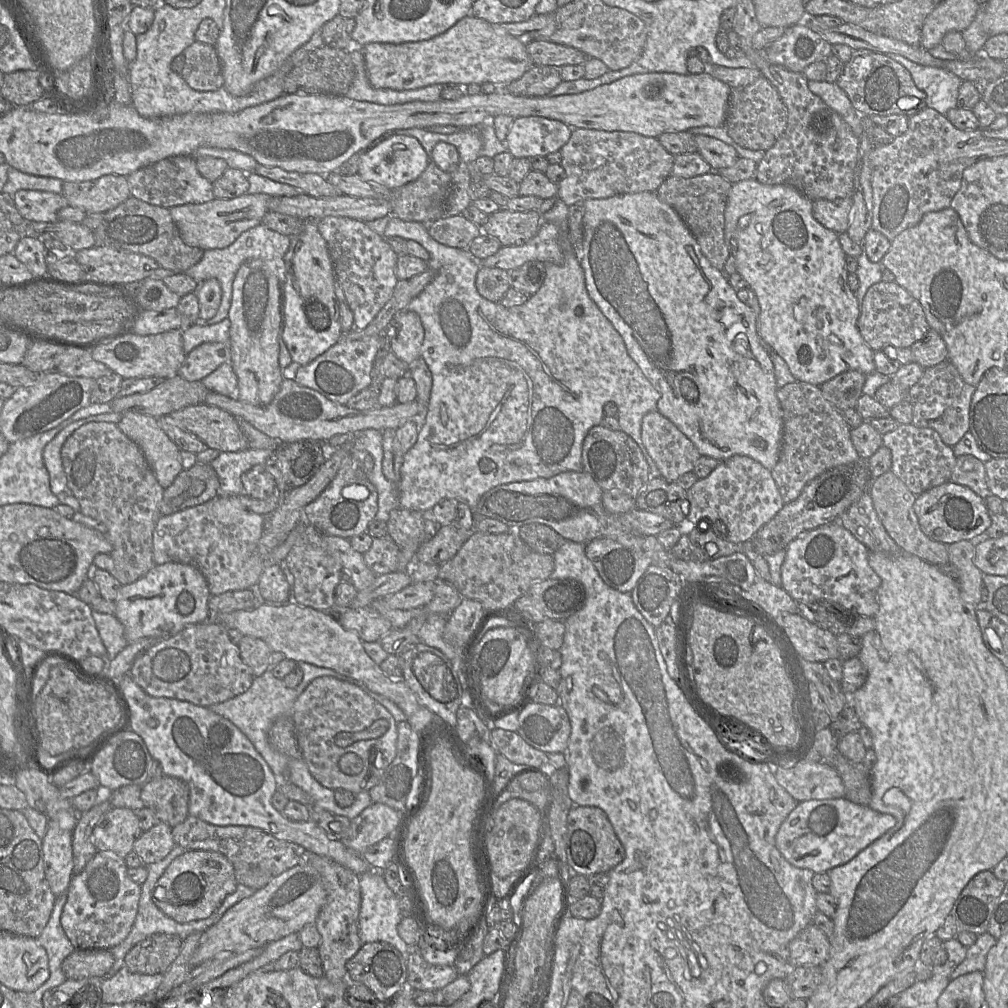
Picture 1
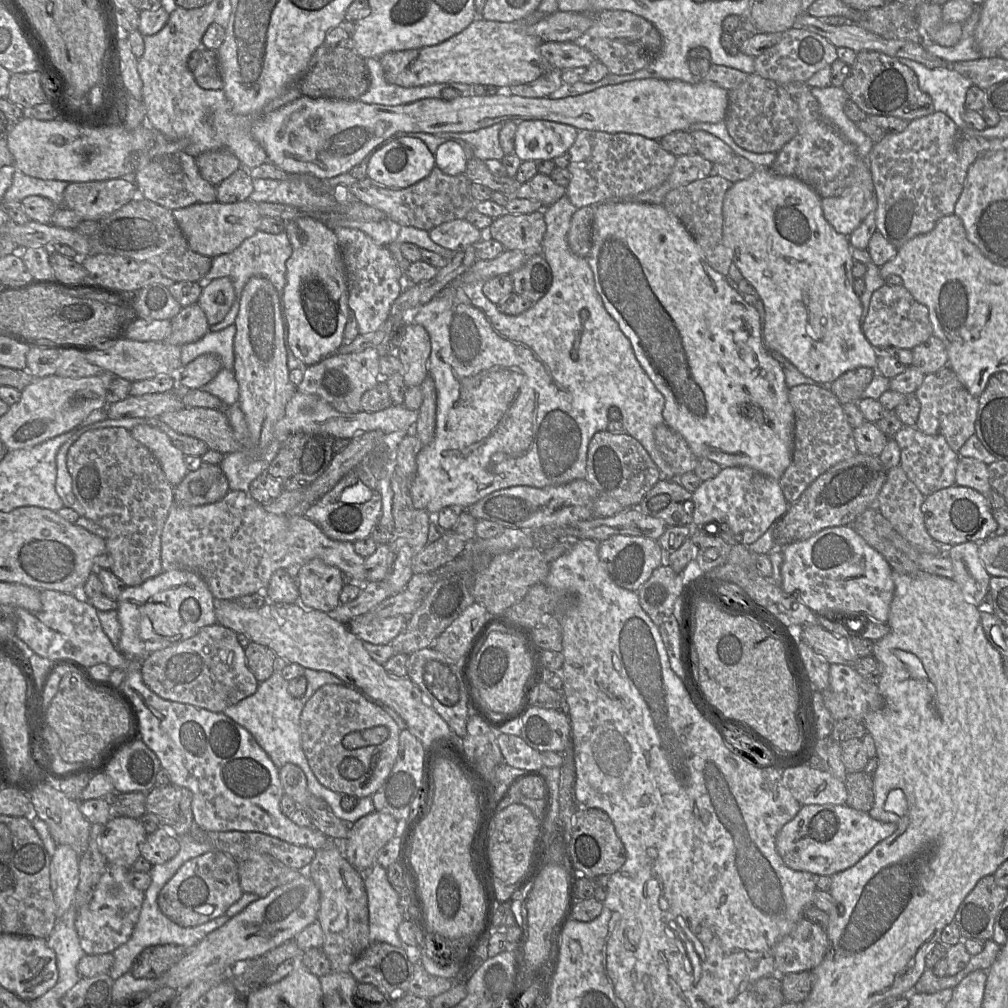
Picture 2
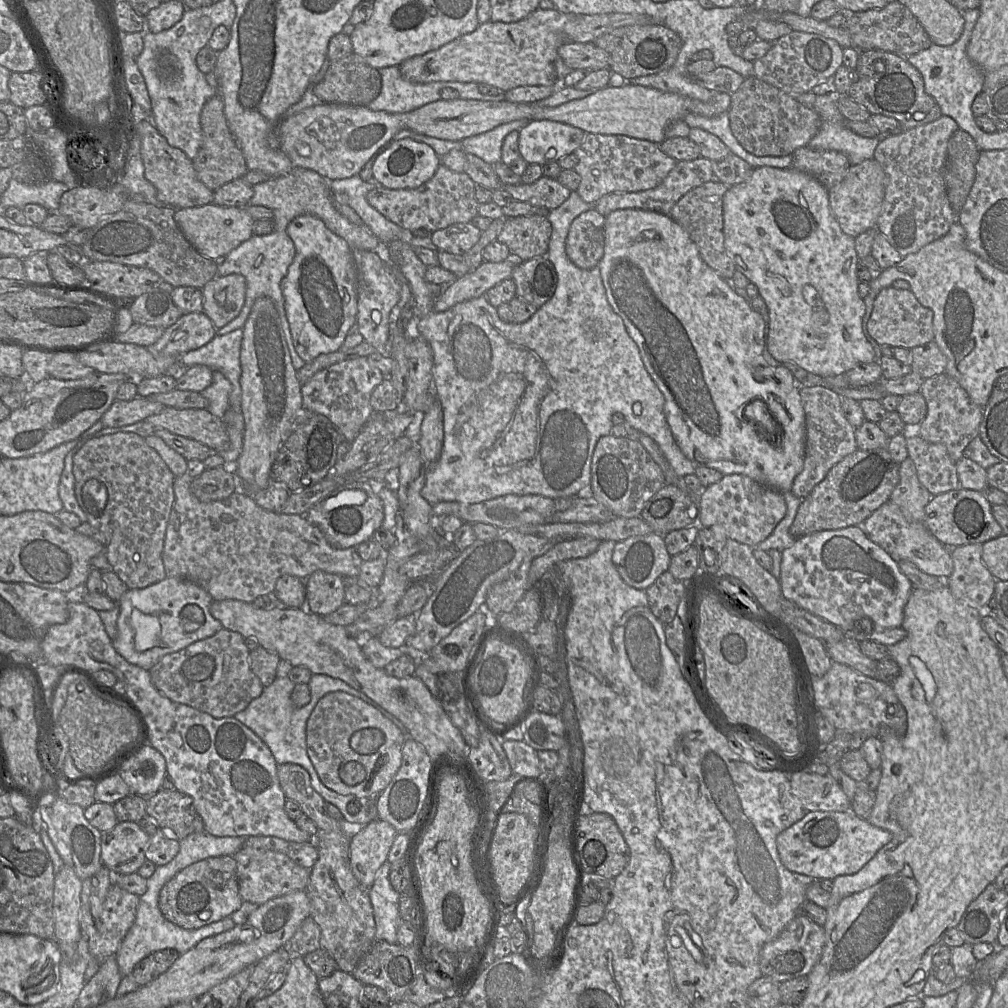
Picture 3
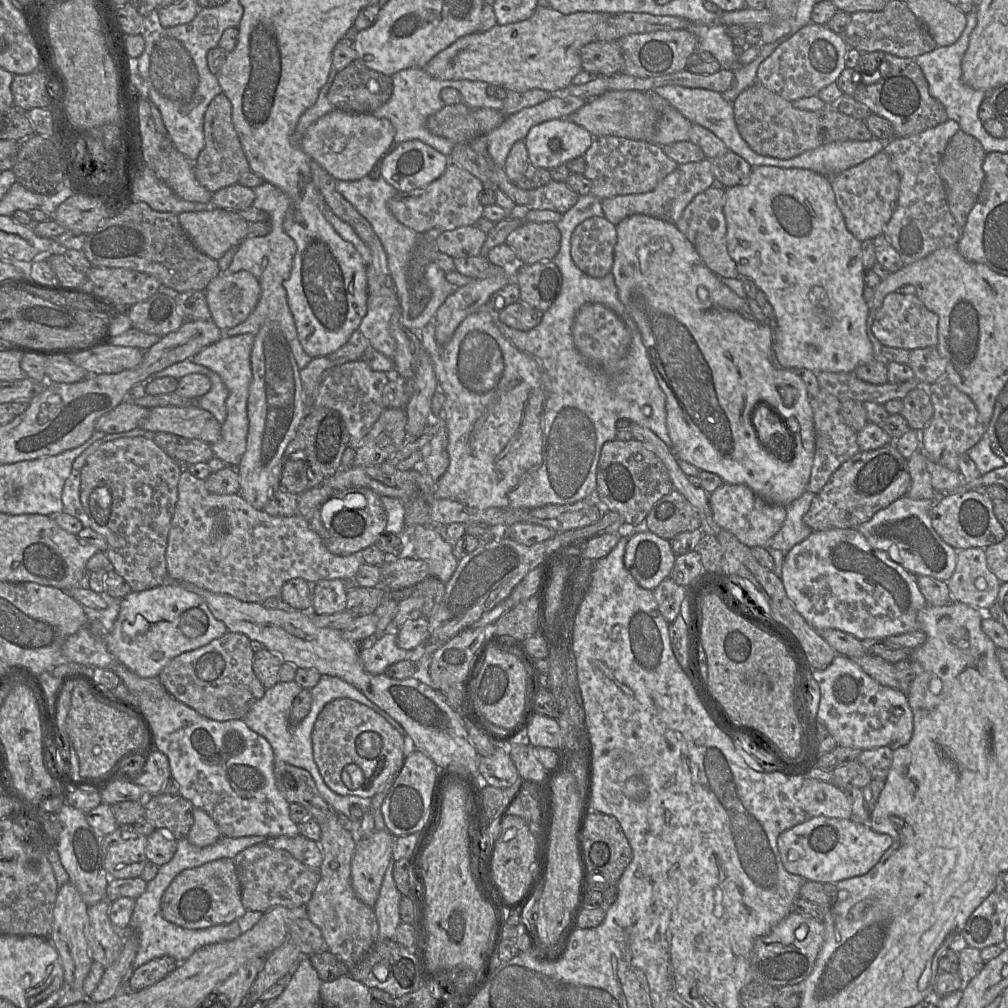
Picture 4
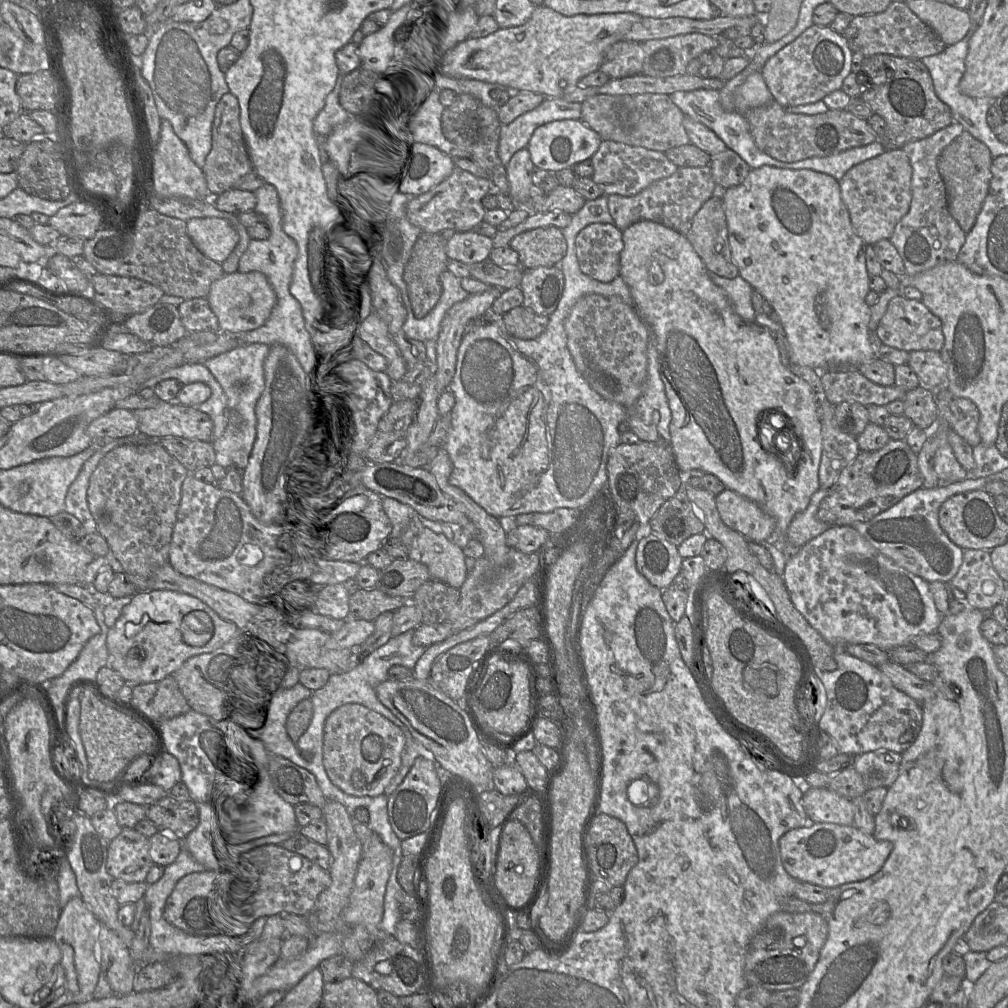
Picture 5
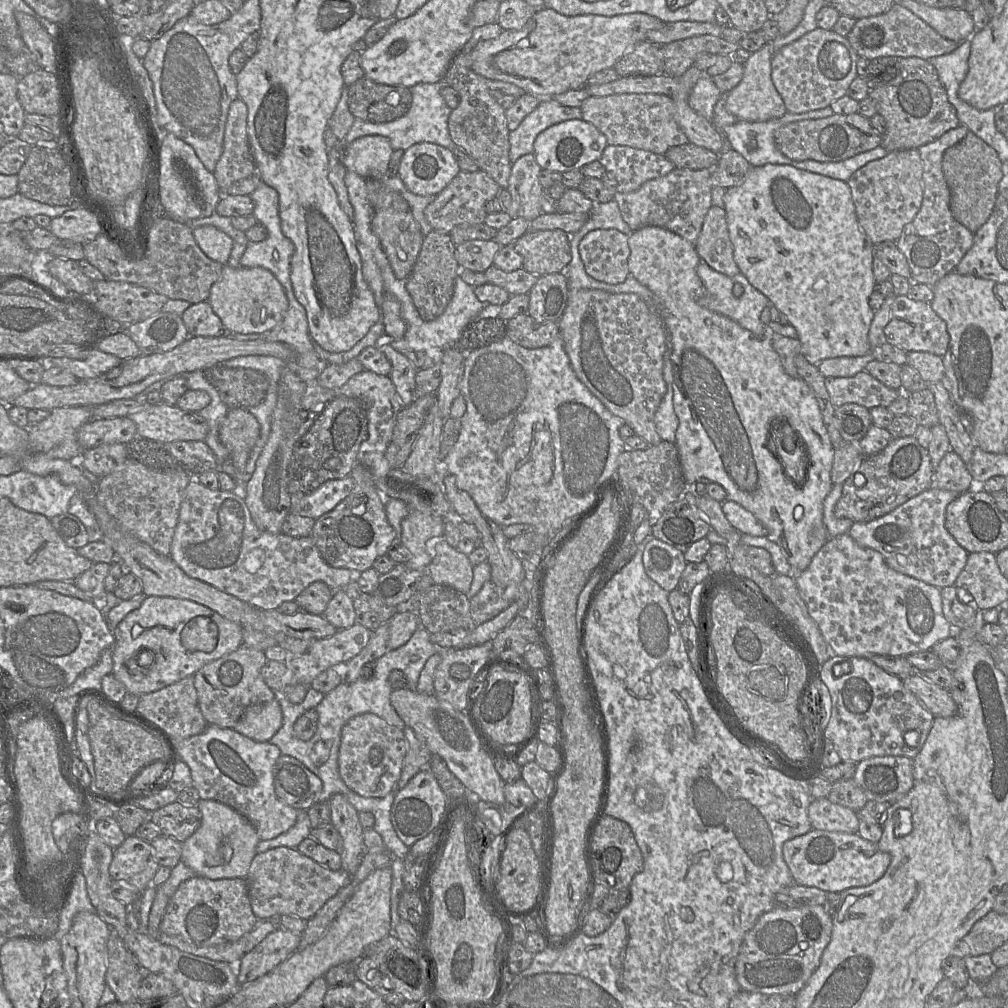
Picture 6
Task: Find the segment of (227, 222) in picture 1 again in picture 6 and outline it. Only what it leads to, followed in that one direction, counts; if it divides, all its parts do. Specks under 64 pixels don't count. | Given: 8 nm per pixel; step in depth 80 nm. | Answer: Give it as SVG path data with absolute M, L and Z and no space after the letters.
M211 225L199 226L192 231L193 237L211 260L227 265L233 248L233 240L223 231Z

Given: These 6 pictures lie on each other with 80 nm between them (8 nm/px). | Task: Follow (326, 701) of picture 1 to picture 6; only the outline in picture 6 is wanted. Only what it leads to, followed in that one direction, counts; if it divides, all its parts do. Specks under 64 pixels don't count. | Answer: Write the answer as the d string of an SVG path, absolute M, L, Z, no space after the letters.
M365 713L351 718L342 728L339 748L339 774L348 788L363 797L383 798L398 782L408 740L403 730L383 718Z

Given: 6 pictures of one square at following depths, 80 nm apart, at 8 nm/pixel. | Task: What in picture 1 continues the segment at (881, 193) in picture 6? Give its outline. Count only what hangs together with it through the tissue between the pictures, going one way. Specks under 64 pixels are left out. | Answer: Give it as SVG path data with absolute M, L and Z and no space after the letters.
M851 196L834 201L817 199L813 201L813 216L827 229L841 234L849 228L852 206Z

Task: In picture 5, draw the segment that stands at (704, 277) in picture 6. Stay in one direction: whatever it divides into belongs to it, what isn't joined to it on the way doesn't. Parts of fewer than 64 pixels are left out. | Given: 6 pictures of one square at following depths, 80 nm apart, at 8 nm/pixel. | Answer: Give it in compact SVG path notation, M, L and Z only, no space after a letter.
M710 271L709 277L713 283L725 291L733 311L739 317L748 322L755 322L756 312L751 299L754 288L746 280L740 275L734 279L728 279Z

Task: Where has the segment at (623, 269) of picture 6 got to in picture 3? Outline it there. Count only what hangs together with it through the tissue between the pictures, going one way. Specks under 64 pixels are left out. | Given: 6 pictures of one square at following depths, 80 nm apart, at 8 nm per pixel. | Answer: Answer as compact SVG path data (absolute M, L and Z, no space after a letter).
M594 207L577 216L570 225L566 239L568 258L579 268L598 267L604 255L605 216Z

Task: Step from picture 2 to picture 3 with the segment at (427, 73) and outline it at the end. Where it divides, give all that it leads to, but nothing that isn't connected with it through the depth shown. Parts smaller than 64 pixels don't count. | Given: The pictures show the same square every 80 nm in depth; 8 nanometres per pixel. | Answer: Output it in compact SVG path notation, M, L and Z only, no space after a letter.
M538 7L529 16L517 22L480 23L473 32L462 35L437 50L405 60L399 69L406 80L414 83L475 82L488 84L505 92L520 86L553 86L556 92L565 87L562 80L573 71L558 54L558 48L568 41L564 33L564 26L569 18L570 15L559 12L556 8L541 9Z

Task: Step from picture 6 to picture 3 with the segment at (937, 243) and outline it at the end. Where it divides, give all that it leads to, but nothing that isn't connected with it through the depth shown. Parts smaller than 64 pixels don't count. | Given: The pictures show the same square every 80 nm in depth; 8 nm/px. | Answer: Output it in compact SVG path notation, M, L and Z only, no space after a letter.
M942 115L931 123L881 138L875 149L873 159L880 163L887 176L877 228L903 258L945 236L958 221L948 200L944 179L948 141L958 129L953 118Z

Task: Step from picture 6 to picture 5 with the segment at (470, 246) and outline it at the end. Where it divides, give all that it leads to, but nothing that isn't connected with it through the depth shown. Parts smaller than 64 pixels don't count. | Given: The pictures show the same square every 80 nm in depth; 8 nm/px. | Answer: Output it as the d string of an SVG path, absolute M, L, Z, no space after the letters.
M472 231L456 232L446 241L448 258L466 265L488 259L493 248L492 238Z

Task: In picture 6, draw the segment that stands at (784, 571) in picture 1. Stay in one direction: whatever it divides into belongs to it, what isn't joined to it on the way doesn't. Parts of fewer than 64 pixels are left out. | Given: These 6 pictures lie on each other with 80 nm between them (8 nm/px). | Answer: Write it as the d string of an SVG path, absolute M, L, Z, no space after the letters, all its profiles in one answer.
M849 534L829 539L809 566L796 574L795 581L809 615L834 655L868 659L875 654L906 657L911 653L931 650L934 644L954 632L942 612L941 588L893 570L879 552L860 546Z

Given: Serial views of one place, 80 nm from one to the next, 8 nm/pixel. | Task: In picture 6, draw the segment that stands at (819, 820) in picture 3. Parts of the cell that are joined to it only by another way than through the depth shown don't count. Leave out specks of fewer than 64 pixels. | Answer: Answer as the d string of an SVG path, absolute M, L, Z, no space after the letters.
M811 829L784 842L782 851L794 883L817 887L825 892L868 886L885 874L891 862L891 855L881 851L878 843L866 840L858 833Z

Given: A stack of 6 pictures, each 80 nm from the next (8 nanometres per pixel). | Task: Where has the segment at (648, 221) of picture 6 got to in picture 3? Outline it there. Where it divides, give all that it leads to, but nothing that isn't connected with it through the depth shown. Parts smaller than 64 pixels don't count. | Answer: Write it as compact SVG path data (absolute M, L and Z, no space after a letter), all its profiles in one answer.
M703 156L688 161L677 161L676 166L668 173L666 178L655 188L638 192L617 192L602 197L594 204L597 211L603 216L620 209L642 209L669 215L677 201L691 189L714 179L712 163Z

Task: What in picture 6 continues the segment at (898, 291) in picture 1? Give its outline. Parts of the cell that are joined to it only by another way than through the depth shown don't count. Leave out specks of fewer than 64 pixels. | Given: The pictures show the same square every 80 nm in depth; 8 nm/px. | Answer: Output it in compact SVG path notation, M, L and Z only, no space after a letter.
M906 295L894 298L890 320L884 328L884 335L886 343L902 349L906 353L928 352L941 357L946 353L950 341L945 321L935 313L930 304L912 300Z

